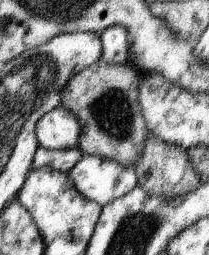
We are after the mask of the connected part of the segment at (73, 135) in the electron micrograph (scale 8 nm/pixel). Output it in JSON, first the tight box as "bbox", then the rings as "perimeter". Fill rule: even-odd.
{"bbox":[37,104,82,150],"perimeter":[[[63,104],[39,119],[37,137],[41,147],[51,150],[78,148],[82,125],[78,117]]]}

